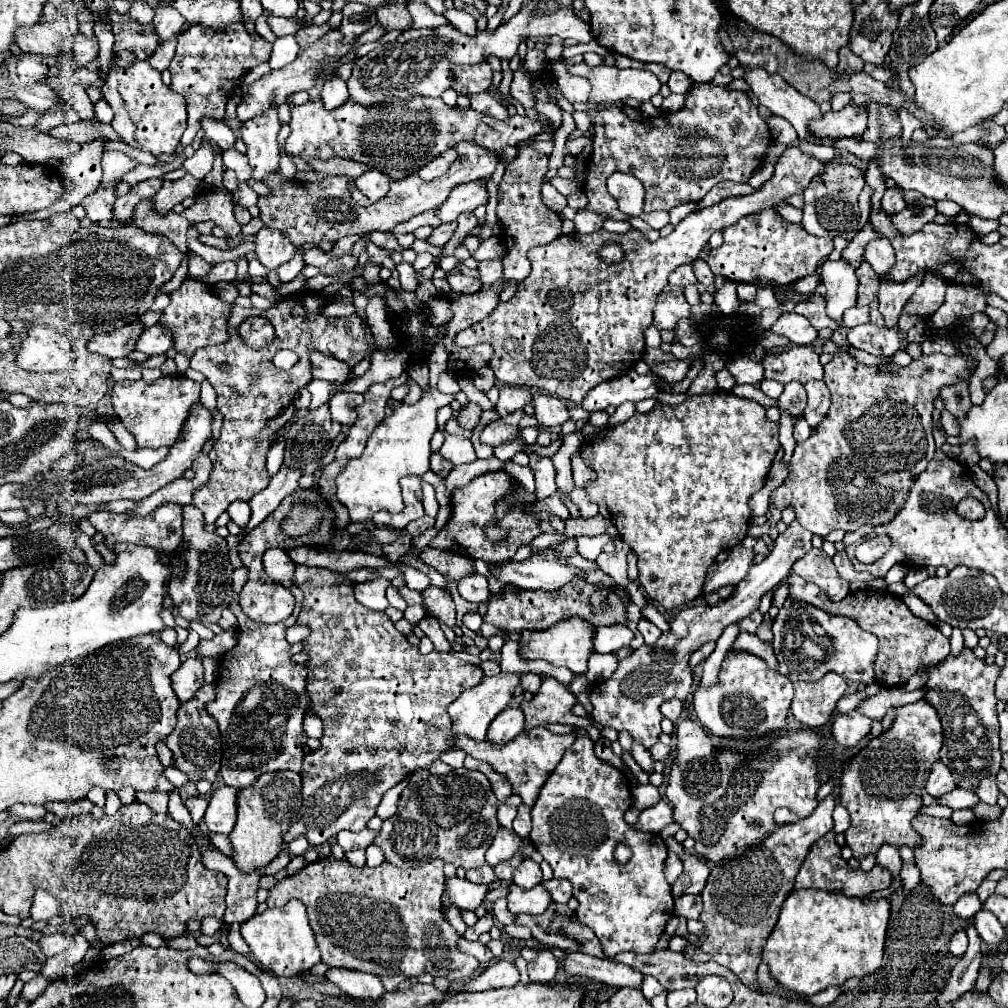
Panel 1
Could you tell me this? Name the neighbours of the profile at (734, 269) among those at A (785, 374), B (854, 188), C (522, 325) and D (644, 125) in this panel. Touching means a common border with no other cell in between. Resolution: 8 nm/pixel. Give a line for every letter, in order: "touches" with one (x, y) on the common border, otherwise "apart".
A: apart
B: touches (814, 234)
C: touches (746, 216)
D: apart

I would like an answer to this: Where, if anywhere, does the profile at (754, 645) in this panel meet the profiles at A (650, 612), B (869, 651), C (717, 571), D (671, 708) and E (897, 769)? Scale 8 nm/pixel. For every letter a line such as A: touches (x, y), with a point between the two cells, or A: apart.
A: apart
B: touches (774, 655)
C: apart
D: apart
E: apart

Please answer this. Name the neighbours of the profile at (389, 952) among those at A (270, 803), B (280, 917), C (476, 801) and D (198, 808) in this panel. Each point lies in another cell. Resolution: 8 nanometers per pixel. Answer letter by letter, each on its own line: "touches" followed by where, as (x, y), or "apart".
A: apart
B: touches (308, 921)
C: touches (413, 867)
D: apart

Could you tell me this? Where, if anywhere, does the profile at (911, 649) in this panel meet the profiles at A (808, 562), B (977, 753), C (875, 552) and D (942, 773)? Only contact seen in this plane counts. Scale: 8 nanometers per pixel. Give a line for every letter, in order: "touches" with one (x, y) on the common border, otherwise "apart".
A: touches (820, 588)
B: touches (934, 664)
C: apart
D: apart

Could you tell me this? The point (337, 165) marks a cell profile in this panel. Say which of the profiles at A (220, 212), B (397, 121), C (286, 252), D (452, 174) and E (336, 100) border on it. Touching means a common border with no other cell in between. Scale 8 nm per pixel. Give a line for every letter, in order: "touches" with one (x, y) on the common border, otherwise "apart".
A: apart
B: touches (341, 158)
C: apart
D: touches (339, 175)
E: apart

